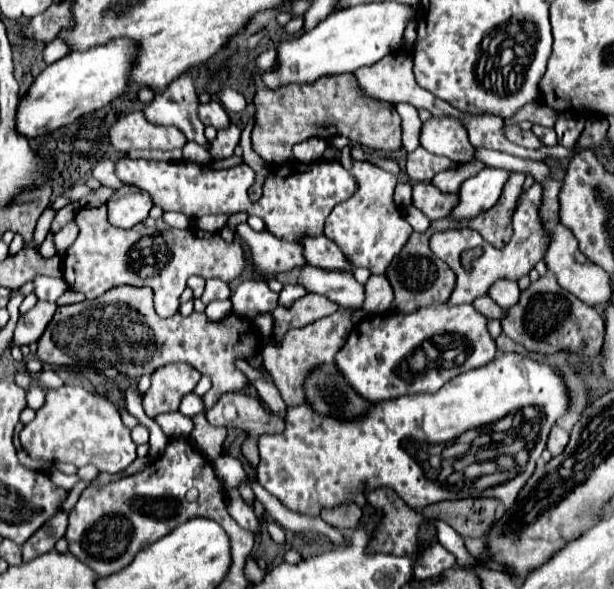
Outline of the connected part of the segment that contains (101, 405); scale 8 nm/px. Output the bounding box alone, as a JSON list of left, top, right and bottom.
[20,385,136,473]

